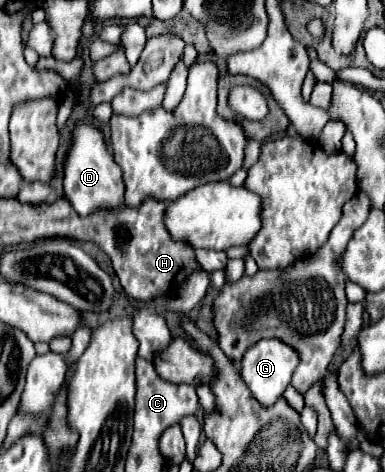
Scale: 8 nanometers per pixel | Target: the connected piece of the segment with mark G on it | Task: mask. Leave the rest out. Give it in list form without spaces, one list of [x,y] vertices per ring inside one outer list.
[[[262,339],[258,343],[254,343],[242,357],[242,377],[246,381],[246,385],[250,387],[252,395],[262,403],[262,405],[272,405],[274,401],[278,401],[282,397],[282,393],[286,391],[286,387],[292,381],[292,375],[296,371],[296,367],[300,365],[300,355],[296,349],[292,349],[290,345],[286,345],[280,339]]]

